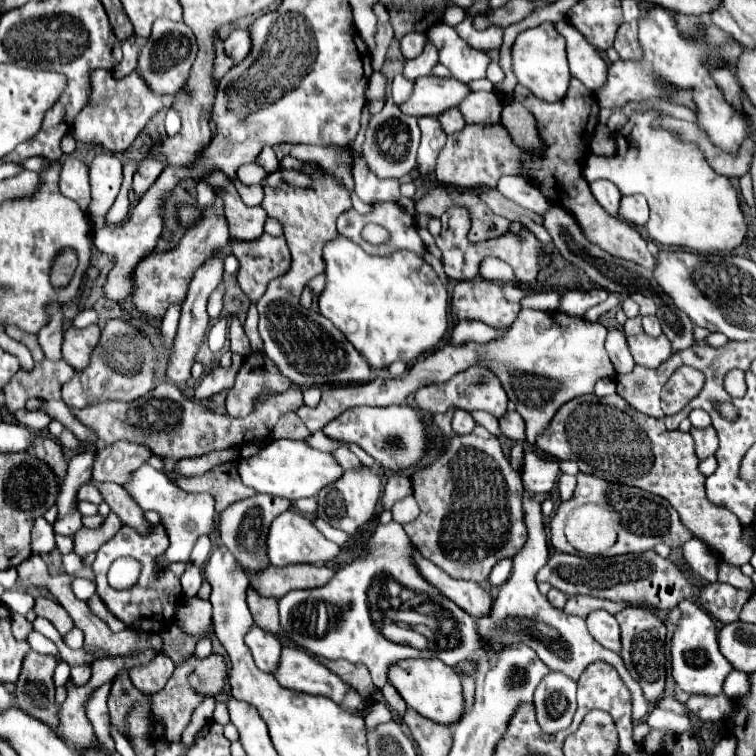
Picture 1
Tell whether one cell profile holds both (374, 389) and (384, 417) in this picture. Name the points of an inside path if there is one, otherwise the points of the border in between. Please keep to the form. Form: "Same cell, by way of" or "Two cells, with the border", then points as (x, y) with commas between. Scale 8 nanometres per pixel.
Two cells, with the border (322, 430), (331, 420), (357, 406), (387, 407), (407, 403)

